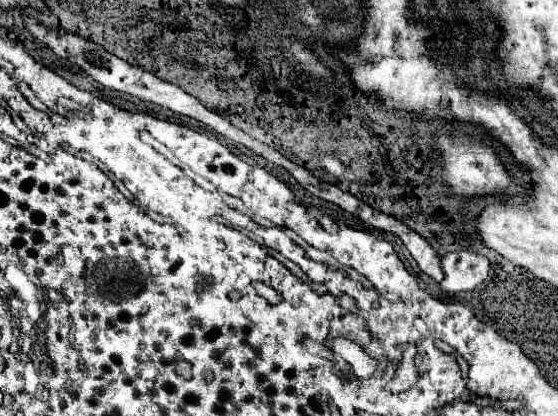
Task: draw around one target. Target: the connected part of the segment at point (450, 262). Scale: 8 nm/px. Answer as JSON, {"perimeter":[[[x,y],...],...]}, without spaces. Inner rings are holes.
{"perimeter":[[[465,250],[445,254],[441,264],[447,280],[441,282],[441,288],[445,292],[473,290],[487,279],[491,269],[487,257]]]}

